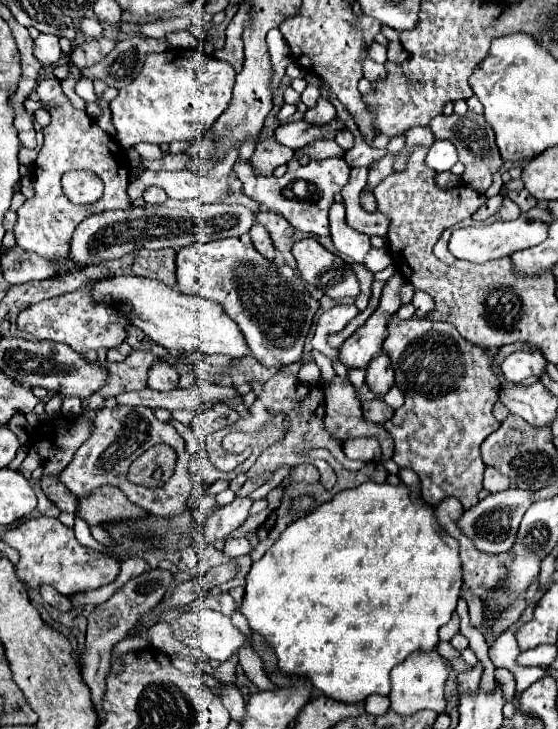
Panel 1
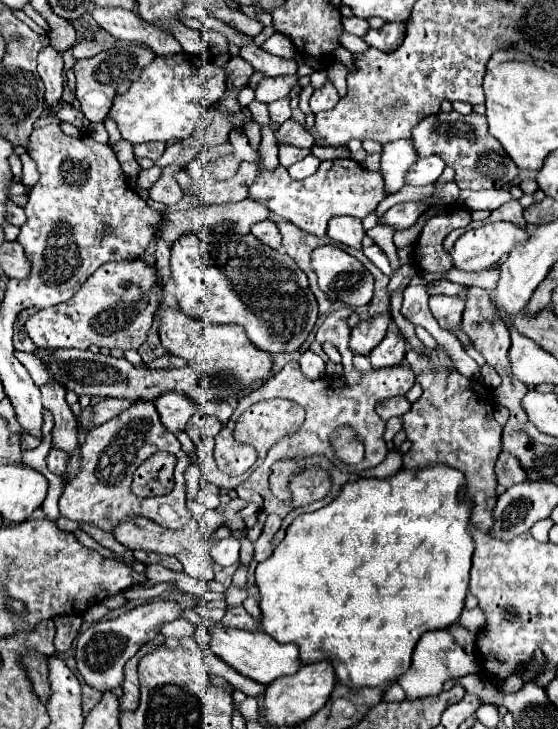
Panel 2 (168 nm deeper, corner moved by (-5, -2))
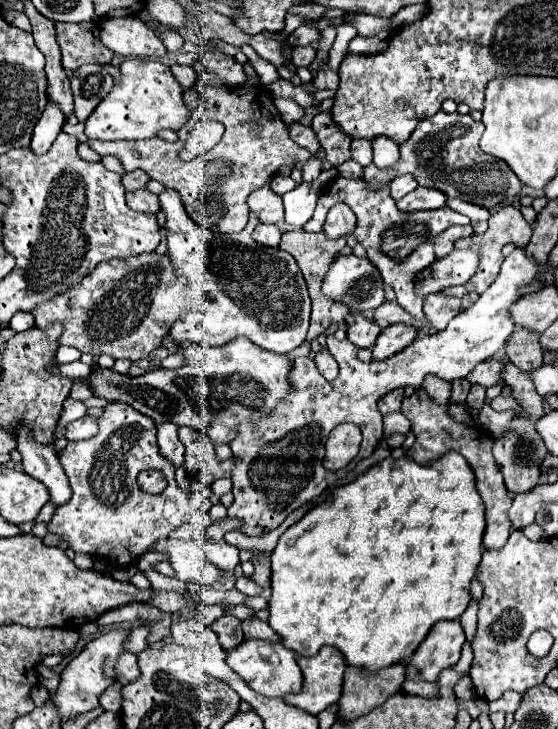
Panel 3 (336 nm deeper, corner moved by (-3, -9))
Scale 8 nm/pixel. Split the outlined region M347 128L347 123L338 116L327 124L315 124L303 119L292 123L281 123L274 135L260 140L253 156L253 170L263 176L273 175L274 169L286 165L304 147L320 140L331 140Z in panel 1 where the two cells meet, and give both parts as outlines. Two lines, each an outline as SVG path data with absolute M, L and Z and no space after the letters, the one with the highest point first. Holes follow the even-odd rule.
M338 116L332 118L327 124L315 124L303 119L292 123L281 123L275 129L274 135L277 142L290 147L298 152L304 147L320 140L331 140L347 128L347 123Z
M269 135L259 141L250 160L256 174L268 176L273 175L276 167L289 163L297 153L298 151L277 142L275 135Z

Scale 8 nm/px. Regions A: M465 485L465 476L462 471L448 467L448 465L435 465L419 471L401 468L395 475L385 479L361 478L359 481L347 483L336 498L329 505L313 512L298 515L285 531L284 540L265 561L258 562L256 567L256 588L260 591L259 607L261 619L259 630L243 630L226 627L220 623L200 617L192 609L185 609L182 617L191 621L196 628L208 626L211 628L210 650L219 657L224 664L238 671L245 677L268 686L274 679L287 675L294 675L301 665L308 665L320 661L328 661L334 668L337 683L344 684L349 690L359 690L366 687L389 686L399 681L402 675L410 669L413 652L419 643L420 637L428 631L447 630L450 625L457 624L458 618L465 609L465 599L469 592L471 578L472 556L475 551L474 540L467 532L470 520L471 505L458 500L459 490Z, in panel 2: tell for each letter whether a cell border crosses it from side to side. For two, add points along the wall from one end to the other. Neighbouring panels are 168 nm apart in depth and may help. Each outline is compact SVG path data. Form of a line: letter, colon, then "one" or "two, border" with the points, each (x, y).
A: two, border (260, 629), (282, 643), (293, 643), (297, 647), (298, 659), (301, 664)

